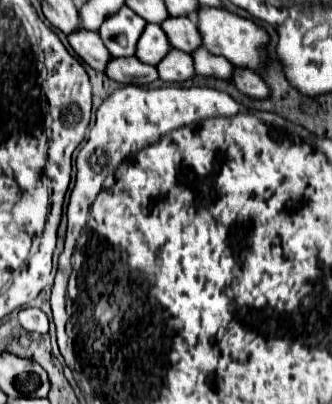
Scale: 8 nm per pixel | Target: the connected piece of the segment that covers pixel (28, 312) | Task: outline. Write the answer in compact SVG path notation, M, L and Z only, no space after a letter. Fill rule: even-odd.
M39 308L21 310L19 312L19 322L29 332L41 332L41 334L49 332L49 320L47 320L45 312L41 312Z

